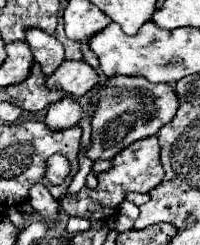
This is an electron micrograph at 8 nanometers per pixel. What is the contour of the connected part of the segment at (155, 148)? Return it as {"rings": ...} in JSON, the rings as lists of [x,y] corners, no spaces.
{"rings":[[[150,136],[150,138],[142,138],[130,146],[126,146],[126,150],[118,152],[114,158],[112,158],[112,166],[110,170],[106,172],[100,172],[98,176],[98,186],[96,188],[88,188],[84,186],[80,192],[76,192],[74,196],[72,194],[66,194],[60,204],[64,208],[64,212],[68,216],[80,216],[80,218],[86,218],[90,222],[96,222],[96,220],[108,220],[112,218],[116,212],[102,212],[104,208],[110,208],[110,210],[118,210],[122,200],[126,198],[128,192],[144,192],[148,194],[152,188],[156,188],[162,178],[164,178],[164,168],[160,164],[160,144],[158,144],[158,138],[156,136]]]}

